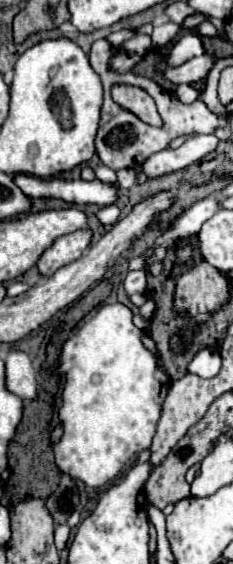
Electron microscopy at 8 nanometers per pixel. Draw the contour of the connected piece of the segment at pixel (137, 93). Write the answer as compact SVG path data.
M114 85L112 97L114 97L114 101L118 101L118 105L122 105L124 109L130 109L134 115L138 115L144 123L162 127L162 119L156 111L152 97L148 93L142 93L142 89L134 89L128 85Z

